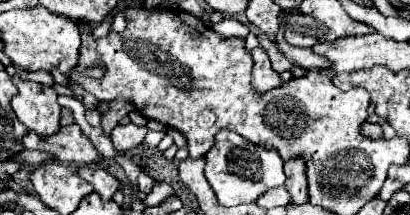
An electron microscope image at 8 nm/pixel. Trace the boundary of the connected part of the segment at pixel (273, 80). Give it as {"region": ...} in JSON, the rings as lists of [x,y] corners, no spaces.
{"region":[[[257,47],[251,51],[251,55],[253,58],[252,85],[255,85],[255,89],[263,93],[263,91],[269,91],[269,89],[281,85],[281,77],[271,67],[267,53],[261,47]]]}

